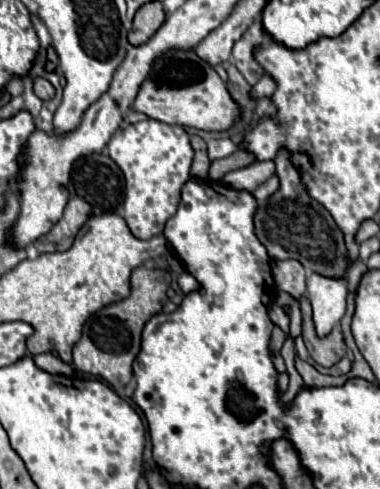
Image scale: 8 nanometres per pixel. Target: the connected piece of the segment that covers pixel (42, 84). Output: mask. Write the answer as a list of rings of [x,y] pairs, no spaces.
[[[37,78],[33,86],[35,86],[35,94],[37,94],[41,100],[51,100],[51,98],[55,96],[55,88],[53,88],[47,80],[43,80],[43,78]]]

